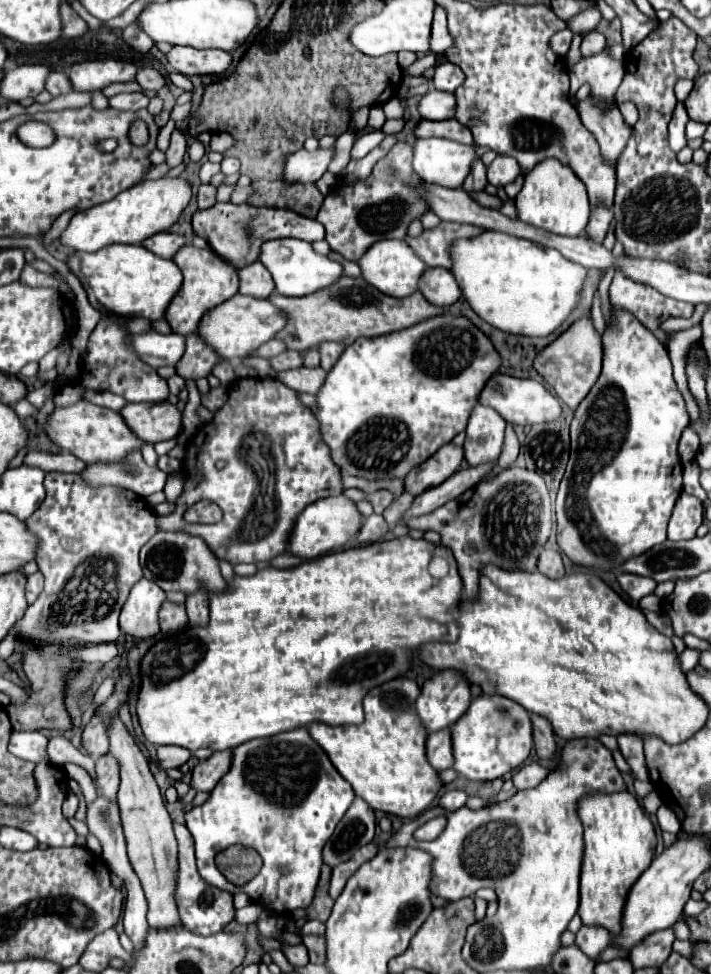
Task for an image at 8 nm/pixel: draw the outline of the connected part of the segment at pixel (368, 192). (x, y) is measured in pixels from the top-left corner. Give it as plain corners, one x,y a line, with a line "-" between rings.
396,143
390,153
376,163
368,179
354,185
340,183
324,197
316,219
326,227
326,241
330,243
332,251
340,253
344,259
358,261
368,251
368,247
380,239
402,239
410,221
420,219
420,215
428,211
426,203
418,199
416,193
406,187
398,175
392,175
386,169
386,161
390,161
390,165
404,165
404,181
420,181
420,177
412,171
412,147
406,143

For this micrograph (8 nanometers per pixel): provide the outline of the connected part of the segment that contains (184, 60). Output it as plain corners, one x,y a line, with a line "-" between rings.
176,45
166,53
166,61
172,71
192,77
192,75
224,73
232,57
228,51
222,49
194,49

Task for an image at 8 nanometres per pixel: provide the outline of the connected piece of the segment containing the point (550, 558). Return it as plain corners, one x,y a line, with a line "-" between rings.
544,549
538,557
538,571
548,575
550,579
558,579
564,575
564,563
562,563
562,555
554,549

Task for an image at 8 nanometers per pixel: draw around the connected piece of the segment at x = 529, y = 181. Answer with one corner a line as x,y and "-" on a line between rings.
546,159
538,163
530,171
530,175
524,177
524,187
516,195
516,209
520,221
544,229
548,233
566,235
566,237
584,235
590,217
590,205
584,183
574,175
570,167
564,167
558,159

